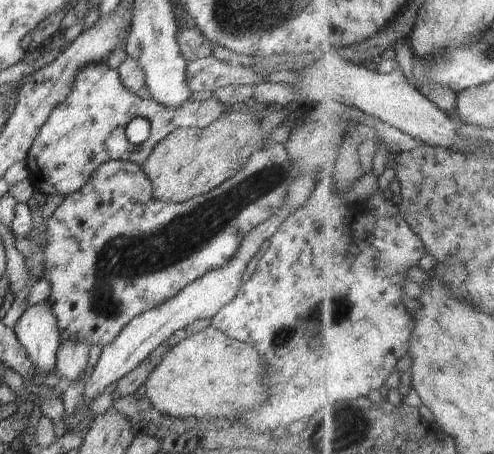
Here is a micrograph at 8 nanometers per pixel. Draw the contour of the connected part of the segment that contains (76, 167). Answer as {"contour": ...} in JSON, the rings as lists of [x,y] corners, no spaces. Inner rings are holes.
{"contour":[[[107,62],[82,68],[75,78],[72,92],[52,110],[26,159],[27,179],[42,197],[54,194],[66,196],[80,191],[96,168],[110,160],[142,165],[152,155],[154,148],[172,132],[180,128],[202,129],[220,116],[230,114],[228,106],[216,99],[196,100],[182,104],[180,108],[166,108],[152,99],[142,100],[122,85],[117,70],[110,68]],[[138,116],[146,118],[152,124],[152,129],[146,142],[134,146],[128,142],[125,132],[130,120]]]}

